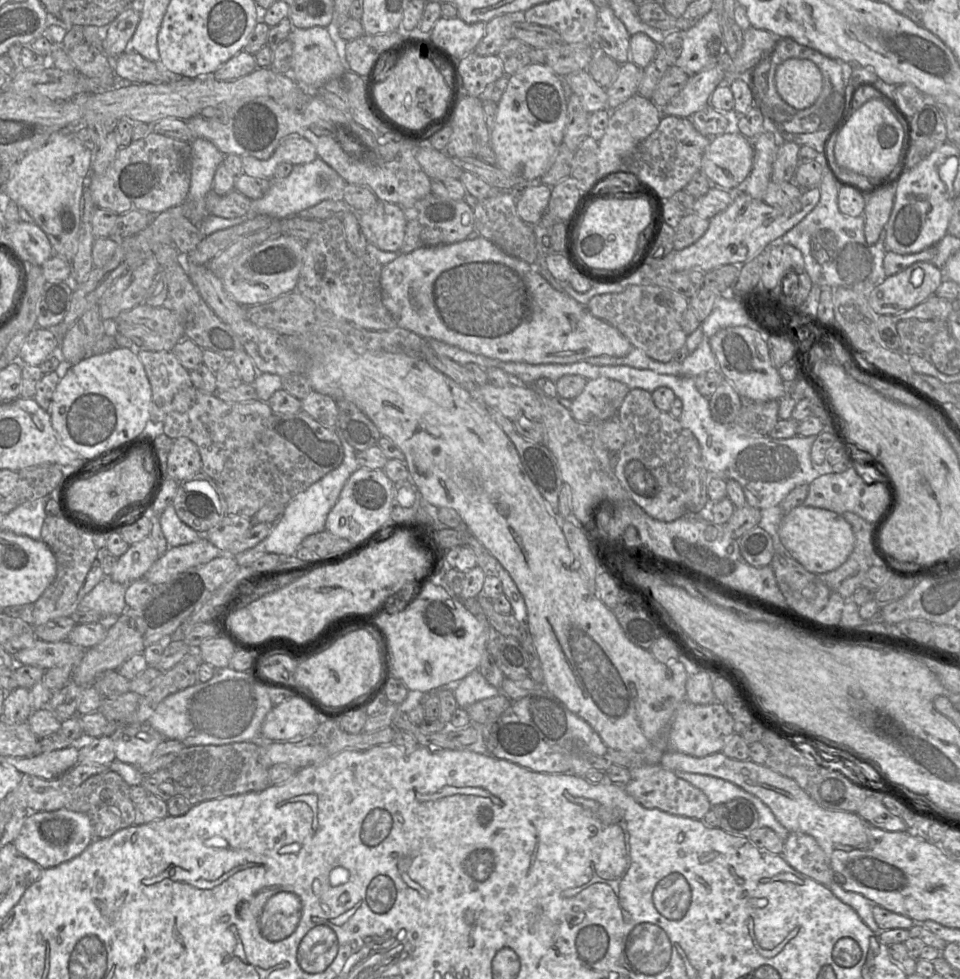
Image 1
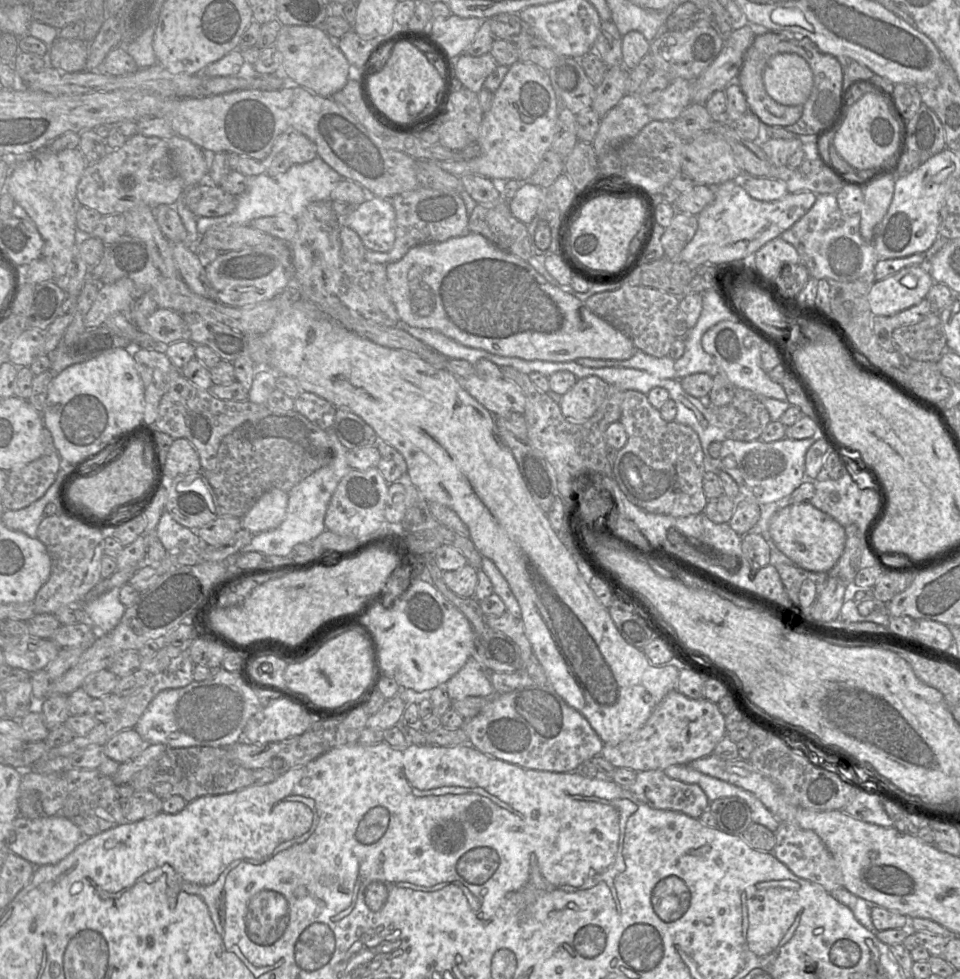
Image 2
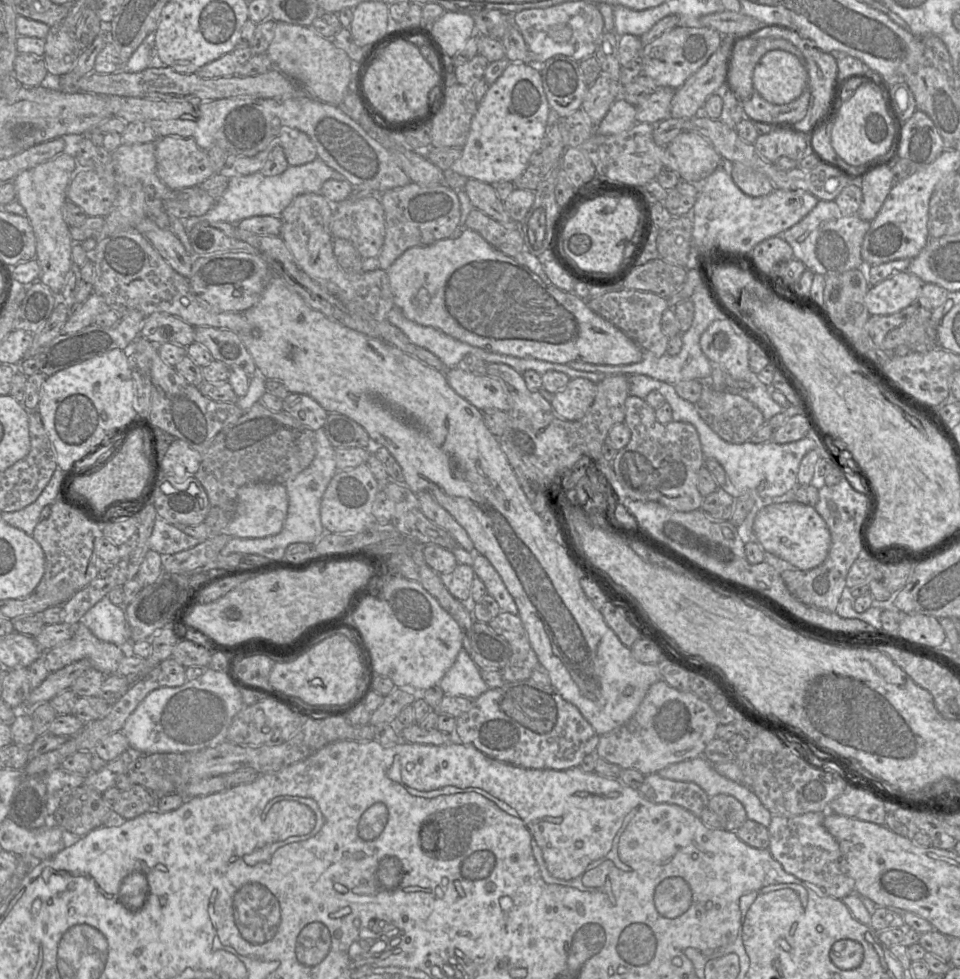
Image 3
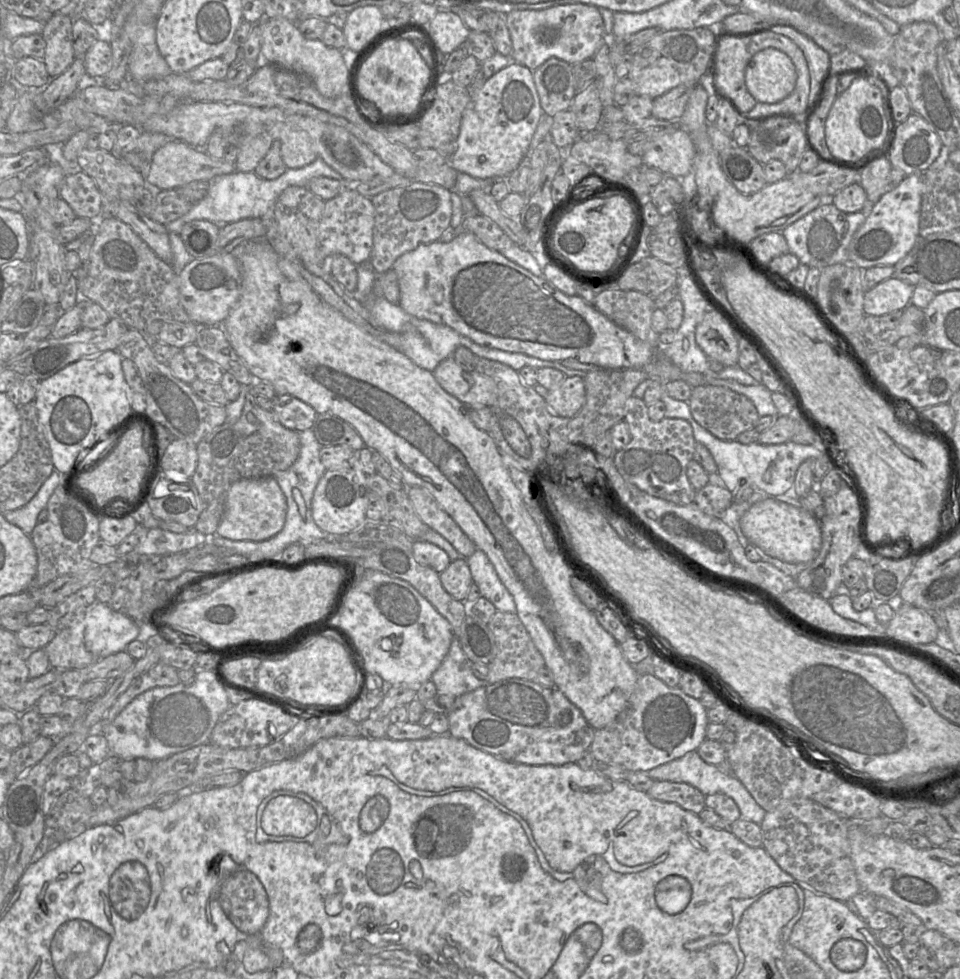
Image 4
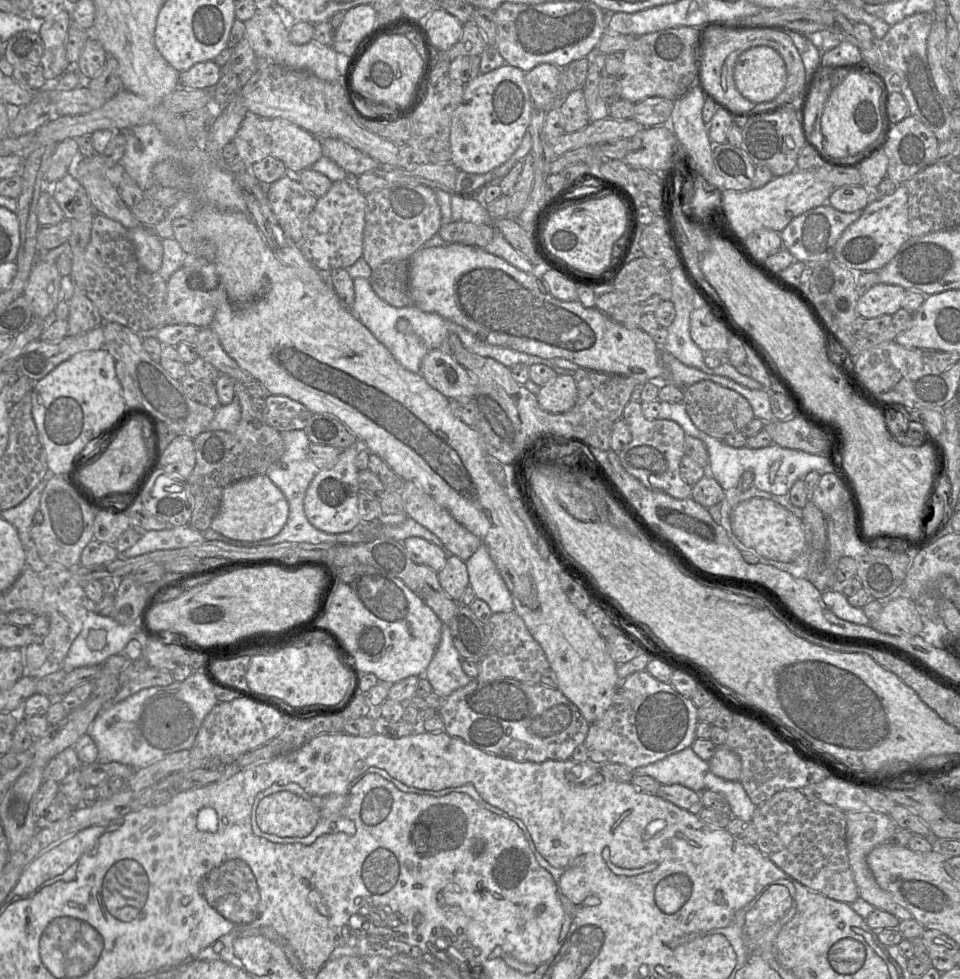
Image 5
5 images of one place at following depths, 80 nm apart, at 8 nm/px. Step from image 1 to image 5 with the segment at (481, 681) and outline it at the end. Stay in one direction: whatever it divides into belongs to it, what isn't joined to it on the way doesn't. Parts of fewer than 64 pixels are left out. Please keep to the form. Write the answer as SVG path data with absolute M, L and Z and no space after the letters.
M442 624L441 639L429 663L424 677L431 683L433 690L443 697L471 682L462 669L462 657L457 651L450 628Z

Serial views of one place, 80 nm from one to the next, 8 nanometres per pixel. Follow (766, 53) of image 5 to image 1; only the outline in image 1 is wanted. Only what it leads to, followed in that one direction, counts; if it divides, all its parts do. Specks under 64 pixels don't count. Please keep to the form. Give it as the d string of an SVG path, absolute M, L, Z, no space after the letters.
M790 58L777 67L775 86L781 99L799 111L816 102L822 91L823 78L811 60Z

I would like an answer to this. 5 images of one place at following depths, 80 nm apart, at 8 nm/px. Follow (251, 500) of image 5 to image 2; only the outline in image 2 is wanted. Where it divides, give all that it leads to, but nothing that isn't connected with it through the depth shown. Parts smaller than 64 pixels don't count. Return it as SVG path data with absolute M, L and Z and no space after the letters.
M271 489L260 496L241 518L242 528L253 535L277 528L286 515L288 493Z

